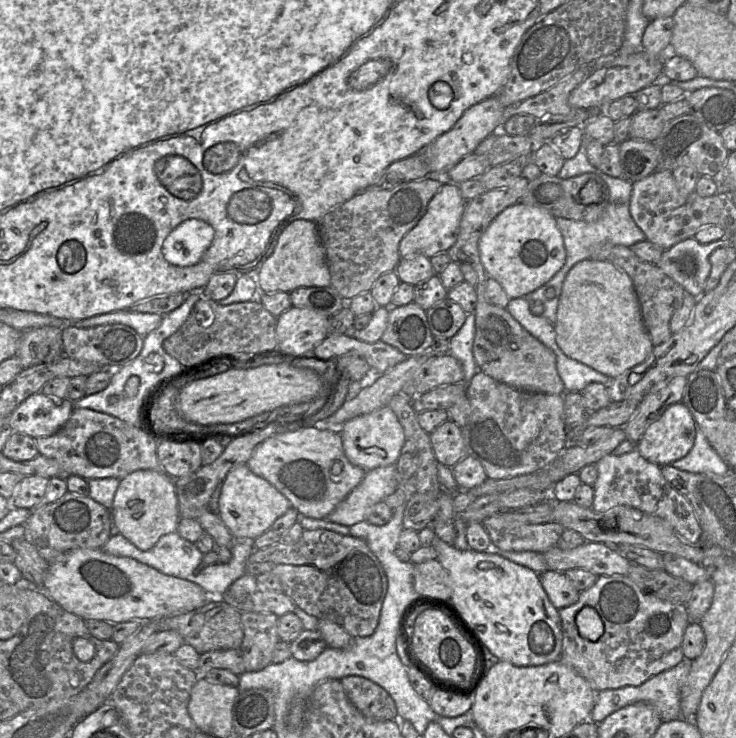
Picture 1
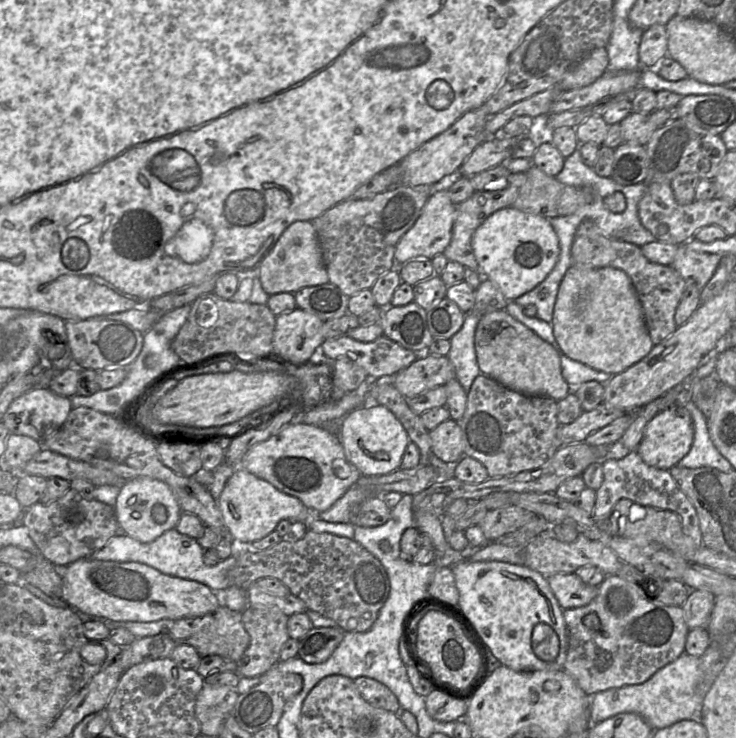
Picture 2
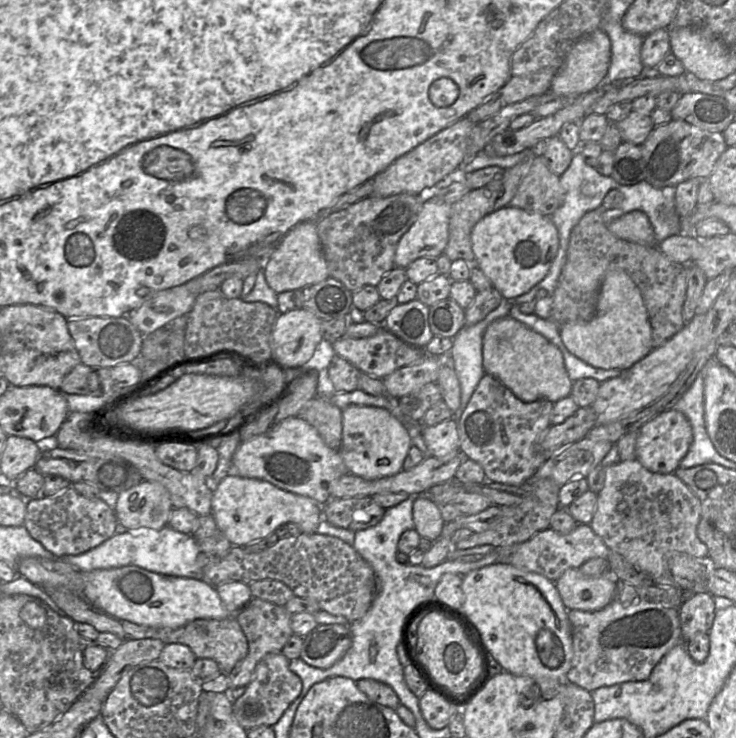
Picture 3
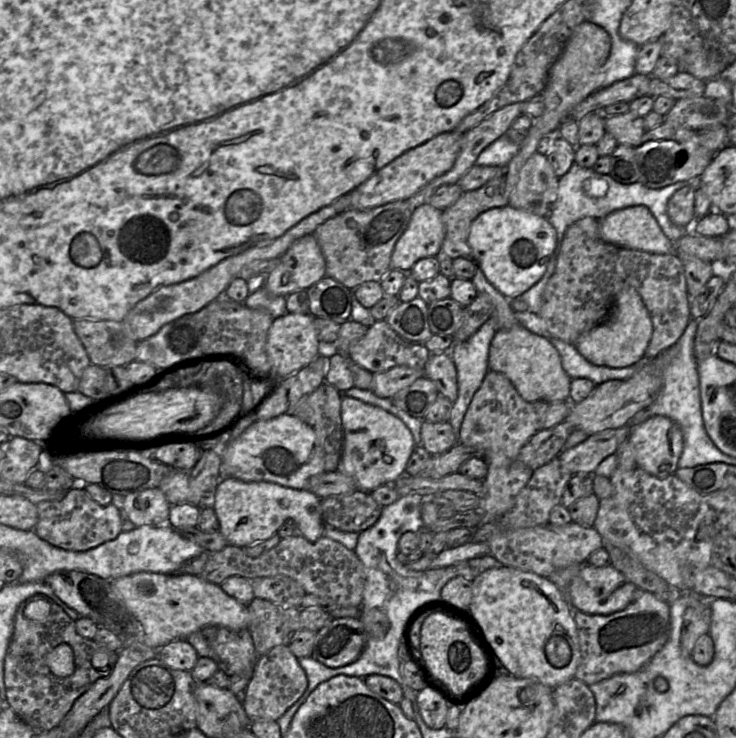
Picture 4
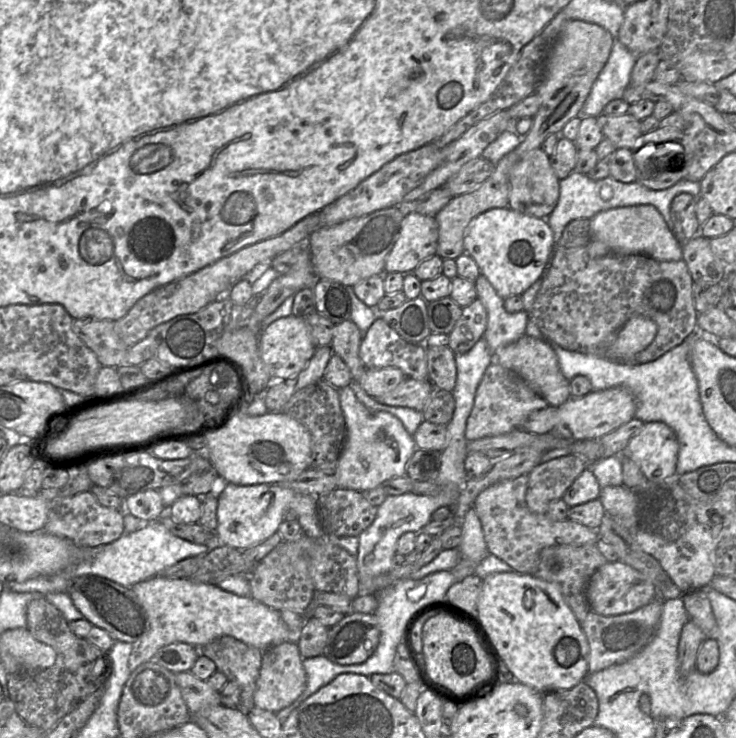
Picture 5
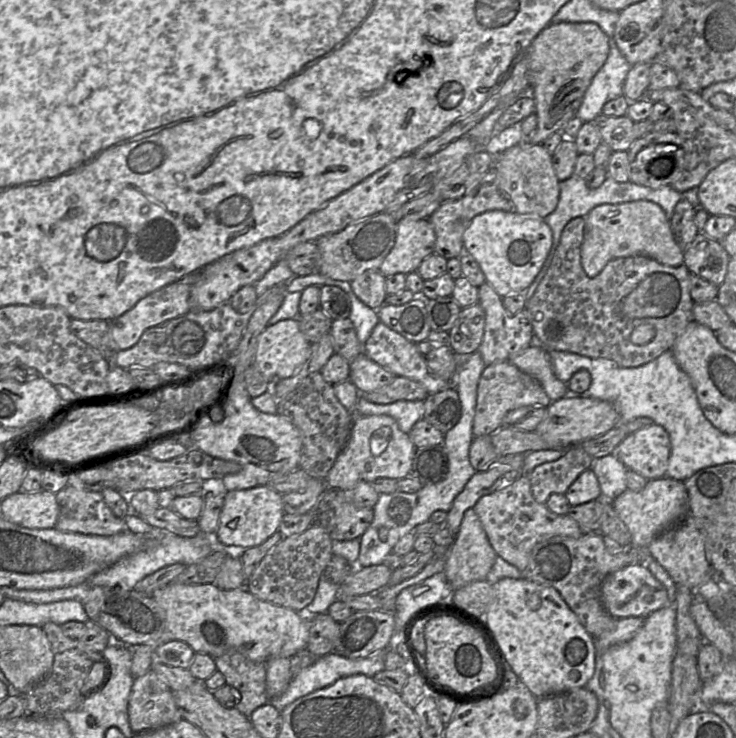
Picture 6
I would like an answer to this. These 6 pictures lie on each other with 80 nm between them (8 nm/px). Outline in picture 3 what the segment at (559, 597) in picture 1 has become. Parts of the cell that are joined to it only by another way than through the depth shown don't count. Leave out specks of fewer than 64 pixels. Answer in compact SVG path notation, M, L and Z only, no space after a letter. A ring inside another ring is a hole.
M570 569L554 582L567 610L597 611L614 598L617 581L610 573L590 577Z

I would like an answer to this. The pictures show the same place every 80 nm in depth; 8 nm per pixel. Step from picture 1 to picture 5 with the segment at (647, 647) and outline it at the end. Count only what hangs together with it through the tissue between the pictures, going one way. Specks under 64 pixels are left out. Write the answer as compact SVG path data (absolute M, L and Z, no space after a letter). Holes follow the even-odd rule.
M659 595L649 604L626 614L603 616L590 611L580 626L589 643L589 674L623 663L638 654L654 637L663 609Z

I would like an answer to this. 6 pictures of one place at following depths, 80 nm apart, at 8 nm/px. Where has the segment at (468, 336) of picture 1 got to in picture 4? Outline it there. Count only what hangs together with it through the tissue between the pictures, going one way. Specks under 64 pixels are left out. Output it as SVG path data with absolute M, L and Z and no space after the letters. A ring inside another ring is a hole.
M491 315L468 340L454 343L449 351L457 371L458 396L449 419L456 434L474 394L489 370L489 346L497 330L496 318Z

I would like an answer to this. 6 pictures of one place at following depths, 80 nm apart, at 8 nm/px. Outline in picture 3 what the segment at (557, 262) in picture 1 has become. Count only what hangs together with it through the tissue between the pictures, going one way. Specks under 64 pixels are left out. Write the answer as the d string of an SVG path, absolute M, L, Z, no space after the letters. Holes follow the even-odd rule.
M510 205L491 212L471 231L475 263L504 299L528 292L547 274L559 247L559 237L550 216L530 213Z

